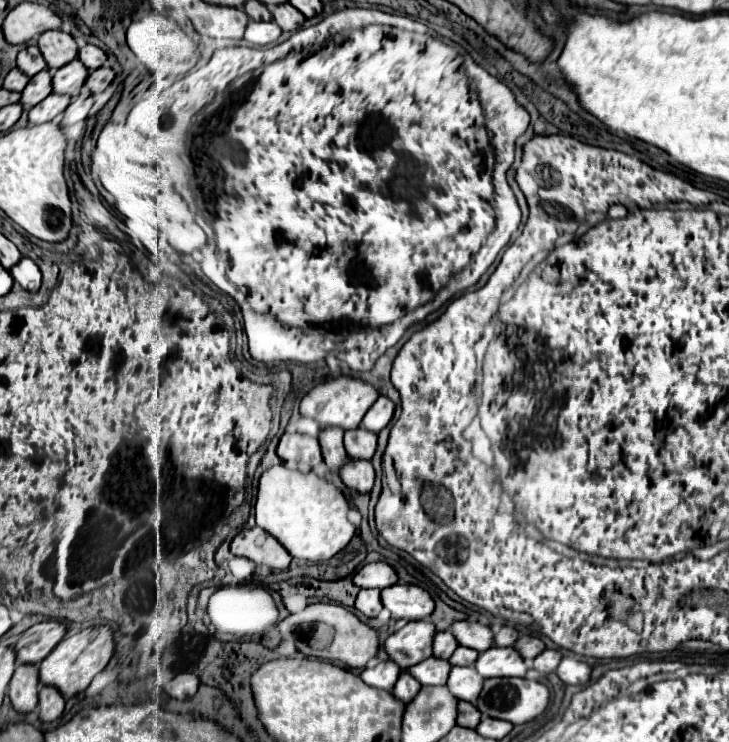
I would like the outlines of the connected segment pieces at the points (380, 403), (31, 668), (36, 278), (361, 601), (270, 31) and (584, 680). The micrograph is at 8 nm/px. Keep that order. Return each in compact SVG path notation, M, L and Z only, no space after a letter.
M380 396L372 406L370 412L364 416L362 420L362 428L370 430L370 432L380 432L384 426L388 426L388 422L394 416L394 402L388 396Z
M18 664L10 680L8 694L18 712L30 712L38 704L38 664Z
M22 258L10 270L10 274L12 274L16 284L20 284L22 288L26 288L30 292L38 292L38 288L42 286L42 272L40 272L38 264L32 258Z
M364 588L358 592L358 598L356 598L356 608L374 618L378 616L378 612L382 610L382 600L380 600L380 590L378 588Z
M250 20L248 26L246 26L246 34L244 38L252 44L258 44L258 46L266 46L266 44L272 44L274 40L278 40L278 36L282 34L282 30L276 26L274 20L270 22L256 22L256 20Z
M572 656L564 658L564 660L560 662L558 670L556 670L556 674L560 676L560 680L562 680L564 684L578 684L578 686L588 684L590 672L592 672L592 668L590 668L586 662L582 662L582 660L578 660L578 658L572 658Z

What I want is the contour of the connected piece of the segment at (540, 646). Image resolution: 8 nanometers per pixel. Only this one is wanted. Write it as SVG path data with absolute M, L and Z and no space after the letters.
M522 636L522 638L514 644L514 648L522 654L522 658L526 660L526 664L530 666L532 660L534 660L546 646L544 646L544 642L542 642L540 638L534 638L534 636Z

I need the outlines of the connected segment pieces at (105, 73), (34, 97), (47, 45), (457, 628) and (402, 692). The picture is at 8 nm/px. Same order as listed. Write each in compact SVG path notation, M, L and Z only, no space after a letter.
M100 66L100 68L96 68L96 70L88 76L86 86L88 86L88 90L90 90L92 94L98 94L98 92L106 90L106 88L110 86L112 80L114 80L114 72L112 72L112 68L108 68L108 66Z
M42 70L38 72L36 76L30 78L28 86L22 90L22 98L20 98L20 104L30 110L32 106L36 106L40 100L44 100L48 94L52 92L52 78L48 74L48 70Z
M62 30L44 32L38 40L38 48L40 48L48 68L54 68L54 70L66 66L68 62L72 62L78 56L76 40Z
M462 620L452 624L450 632L456 636L456 640L462 646L470 646L478 652L484 652L486 648L494 646L494 632L490 626L480 624L480 622L470 622L470 620Z
M402 670L400 678L398 678L396 686L394 686L394 696L396 696L398 700L402 700L404 704L408 704L408 702L410 702L410 700L412 700L412 698L418 694L418 690L420 690L418 680L410 678L408 670Z

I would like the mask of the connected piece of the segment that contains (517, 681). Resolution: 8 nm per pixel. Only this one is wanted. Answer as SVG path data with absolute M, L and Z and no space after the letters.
M488 678L484 682L484 690L476 702L476 708L492 718L508 720L512 724L526 724L540 716L550 702L550 690L546 684L530 680L530 678Z

